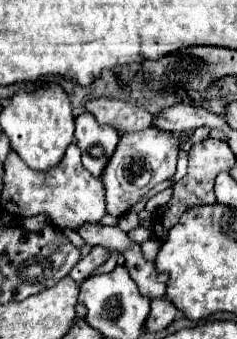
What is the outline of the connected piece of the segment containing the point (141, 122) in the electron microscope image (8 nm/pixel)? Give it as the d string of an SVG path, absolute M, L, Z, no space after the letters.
M97 99L97 101L87 103L85 111L93 113L101 125L111 125L113 129L117 129L121 135L155 127L153 125L155 119L151 113L147 113L145 109L135 107L127 101Z

